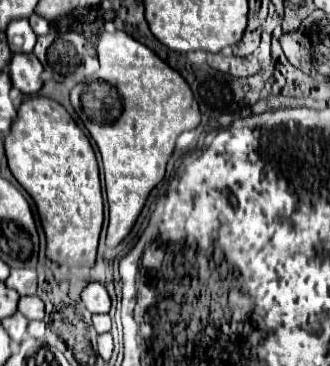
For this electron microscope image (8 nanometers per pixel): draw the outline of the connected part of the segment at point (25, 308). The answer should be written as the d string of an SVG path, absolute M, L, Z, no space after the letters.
M37 295L21 297L19 313L23 313L27 319L43 319L43 301Z

